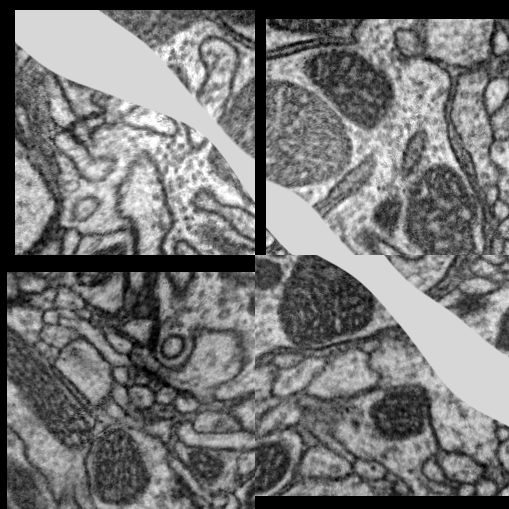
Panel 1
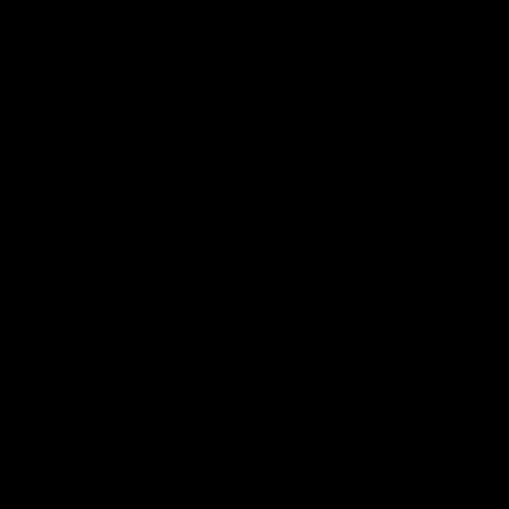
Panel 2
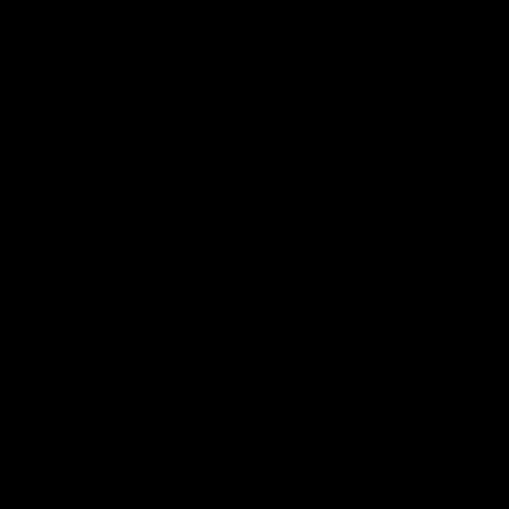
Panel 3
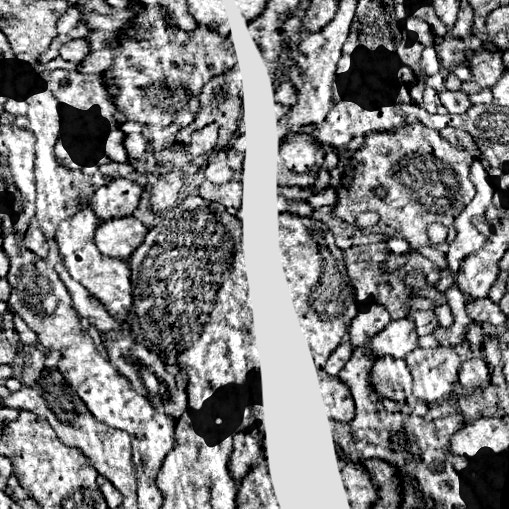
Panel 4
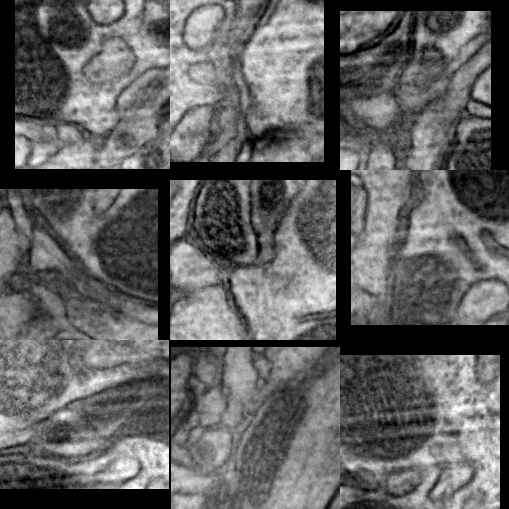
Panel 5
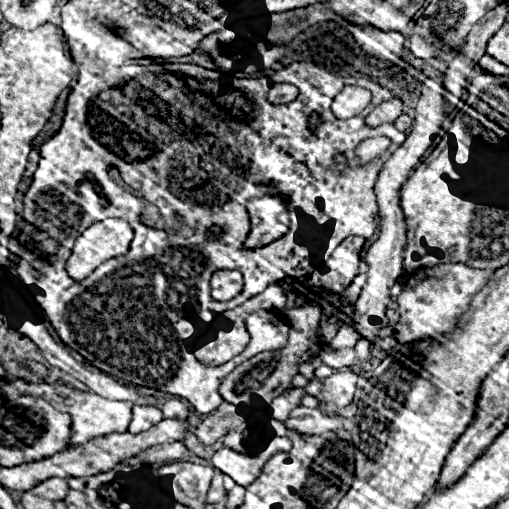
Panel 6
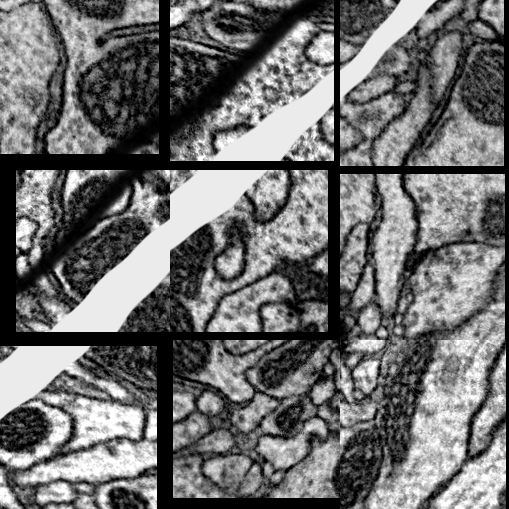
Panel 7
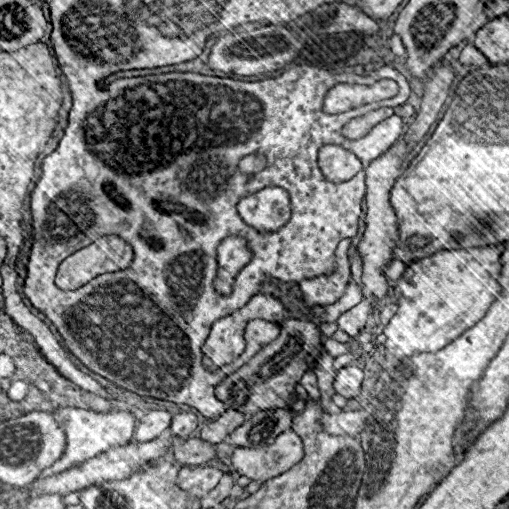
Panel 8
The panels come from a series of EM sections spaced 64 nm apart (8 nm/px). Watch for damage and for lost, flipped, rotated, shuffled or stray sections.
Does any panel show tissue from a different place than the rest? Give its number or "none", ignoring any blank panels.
4

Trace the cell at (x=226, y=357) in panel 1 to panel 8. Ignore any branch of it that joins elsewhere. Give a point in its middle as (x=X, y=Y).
(x=246, y=391)

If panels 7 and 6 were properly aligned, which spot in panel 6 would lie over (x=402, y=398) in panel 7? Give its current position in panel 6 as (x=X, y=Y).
(x=379, y=413)

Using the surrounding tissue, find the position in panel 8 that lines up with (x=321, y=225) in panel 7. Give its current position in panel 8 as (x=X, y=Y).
(x=317, y=248)

